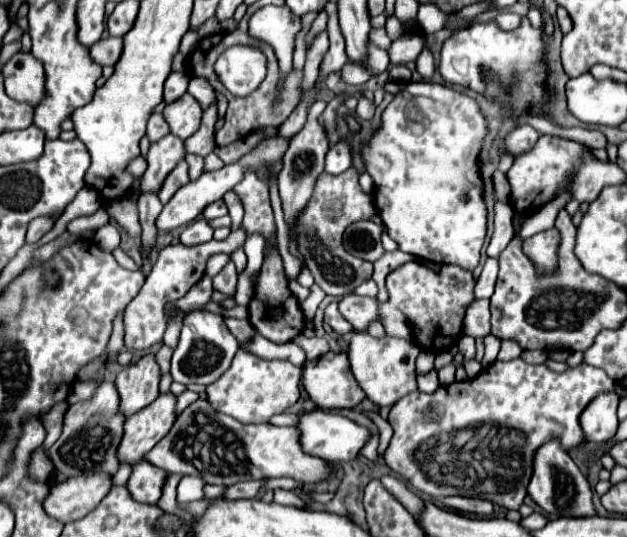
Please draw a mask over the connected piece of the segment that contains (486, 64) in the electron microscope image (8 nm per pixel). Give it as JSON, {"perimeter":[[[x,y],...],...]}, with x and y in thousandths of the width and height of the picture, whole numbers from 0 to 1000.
{"perimeter":[[[833,34],[829,48],[813,60],[797,56],[785,37],[759,37],[724,60],[708,78],[699,130],[715,156],[740,160],[769,171],[778,182],[791,182],[801,197],[817,197],[823,216],[829,216],[845,194],[861,190],[871,179],[864,164],[871,123],[864,119],[868,93],[861,67],[864,60],[848,52],[842,34]]]}

